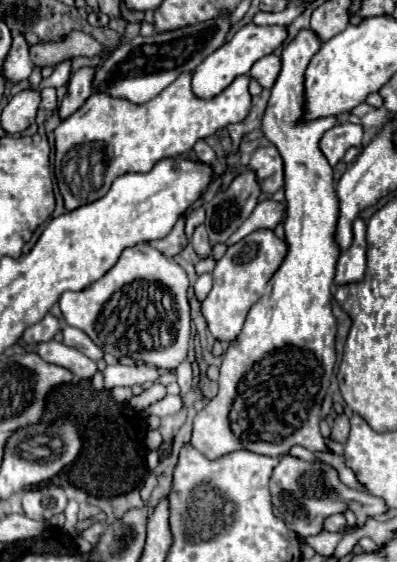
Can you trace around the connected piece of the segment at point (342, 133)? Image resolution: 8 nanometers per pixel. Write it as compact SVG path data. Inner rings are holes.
M346 121L346 123L326 131L322 141L320 141L320 147L322 147L322 153L326 155L328 163L336 165L350 147L360 149L362 139L364 139L364 127Z

